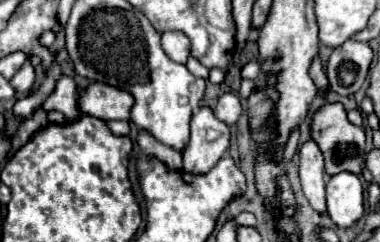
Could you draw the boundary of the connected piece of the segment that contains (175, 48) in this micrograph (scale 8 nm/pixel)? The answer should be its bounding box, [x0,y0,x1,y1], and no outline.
[162,32,190,64]

